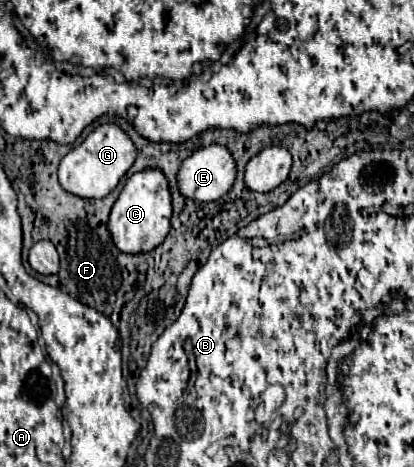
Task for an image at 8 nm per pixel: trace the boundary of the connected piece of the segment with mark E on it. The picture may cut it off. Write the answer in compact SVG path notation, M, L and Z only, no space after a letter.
M210 144L192 152L178 170L178 190L194 202L214 202L228 194L236 178L230 152L220 144Z

